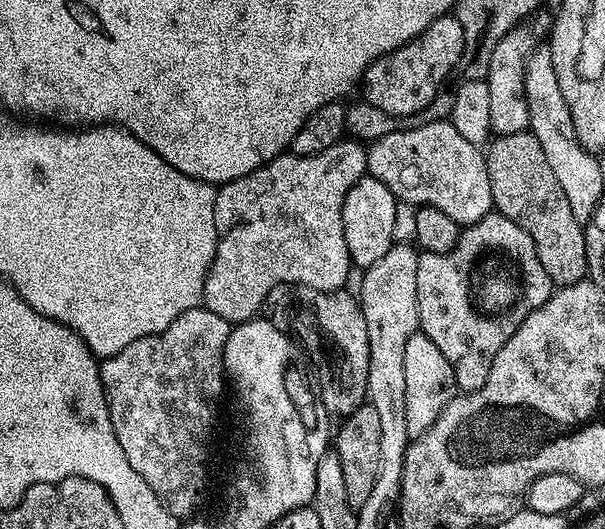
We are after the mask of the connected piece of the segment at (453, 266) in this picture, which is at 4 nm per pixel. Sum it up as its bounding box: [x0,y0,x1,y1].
[418,211,554,393]

